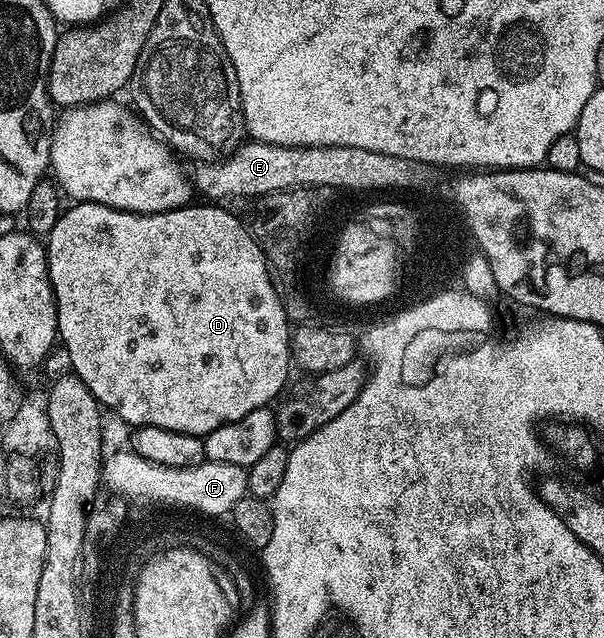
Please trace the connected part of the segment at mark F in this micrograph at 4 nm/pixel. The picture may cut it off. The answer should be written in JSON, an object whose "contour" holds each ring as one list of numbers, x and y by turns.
{"contour":[[135,454,113,455,106,463,109,483,118,491,145,500,164,501,191,505,191,512,206,509,206,515,228,514,231,503,241,495,242,485,246,482,247,468,240,465,224,465,203,461,195,467,169,467,152,461,143,462]]}

